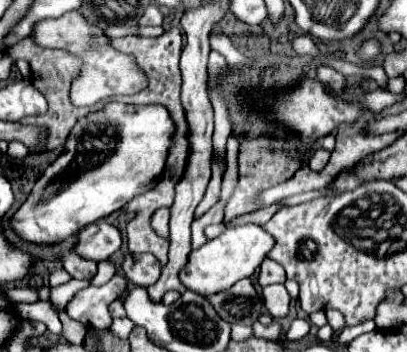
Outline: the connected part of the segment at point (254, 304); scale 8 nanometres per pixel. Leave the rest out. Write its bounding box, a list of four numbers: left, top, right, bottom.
[208,279,262,325]

